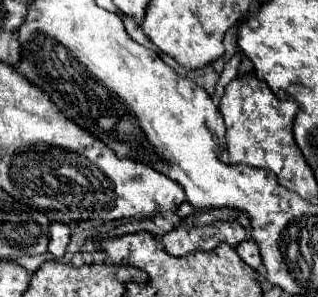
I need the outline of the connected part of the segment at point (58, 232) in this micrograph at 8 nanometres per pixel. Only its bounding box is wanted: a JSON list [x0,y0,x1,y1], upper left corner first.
[49,223,71,259]

